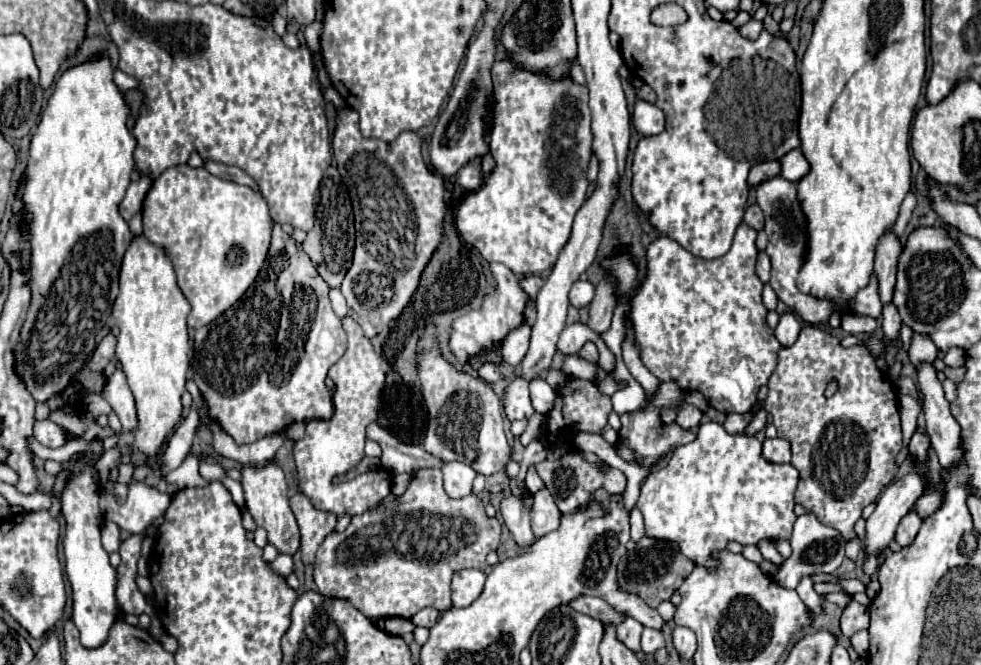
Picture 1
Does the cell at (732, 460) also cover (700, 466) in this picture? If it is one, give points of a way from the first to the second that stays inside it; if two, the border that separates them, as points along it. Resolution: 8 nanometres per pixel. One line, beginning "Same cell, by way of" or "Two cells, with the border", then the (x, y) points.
Same cell, by way of (721, 465)

